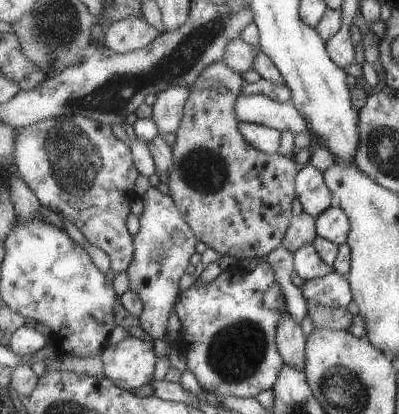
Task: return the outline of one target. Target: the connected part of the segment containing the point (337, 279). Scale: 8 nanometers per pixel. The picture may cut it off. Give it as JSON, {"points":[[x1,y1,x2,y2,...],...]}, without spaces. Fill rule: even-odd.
{"points":[[336,271,322,278,305,281,301,289,307,304,312,302,342,308,348,307,355,299,350,281]]}

